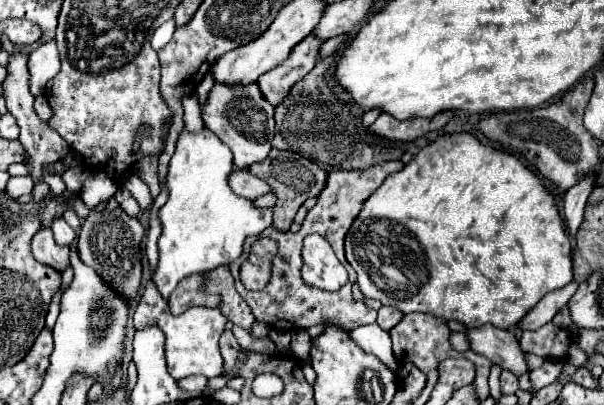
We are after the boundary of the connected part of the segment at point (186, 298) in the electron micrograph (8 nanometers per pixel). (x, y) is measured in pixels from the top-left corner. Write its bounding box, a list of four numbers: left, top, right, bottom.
[169,272,221,316]

